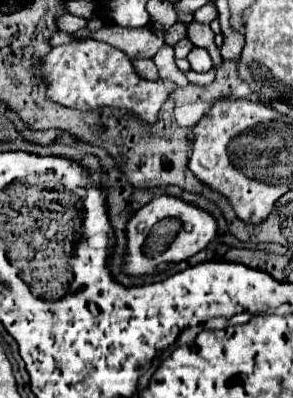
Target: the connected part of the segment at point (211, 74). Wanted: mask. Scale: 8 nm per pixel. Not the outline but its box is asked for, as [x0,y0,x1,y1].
[185,68,215,85]

